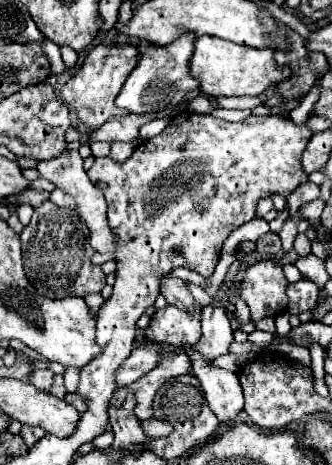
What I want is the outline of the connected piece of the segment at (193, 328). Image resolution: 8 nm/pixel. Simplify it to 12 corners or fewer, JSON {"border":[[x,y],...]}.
{"border":[[168,304],[152,316],[144,338],[172,346],[196,344],[202,306]]}

